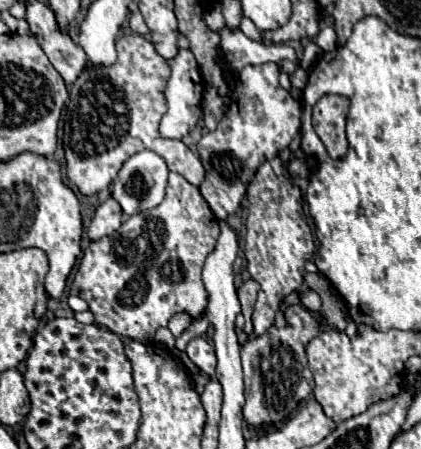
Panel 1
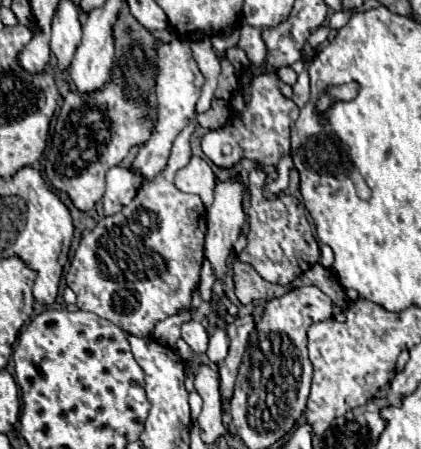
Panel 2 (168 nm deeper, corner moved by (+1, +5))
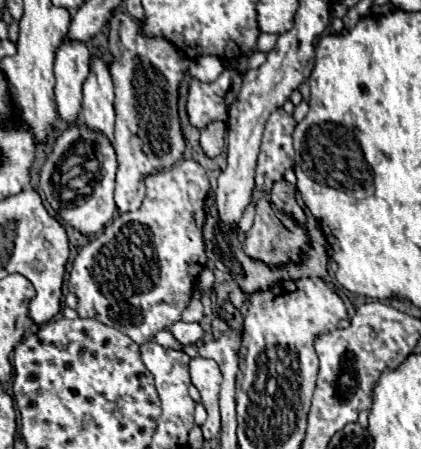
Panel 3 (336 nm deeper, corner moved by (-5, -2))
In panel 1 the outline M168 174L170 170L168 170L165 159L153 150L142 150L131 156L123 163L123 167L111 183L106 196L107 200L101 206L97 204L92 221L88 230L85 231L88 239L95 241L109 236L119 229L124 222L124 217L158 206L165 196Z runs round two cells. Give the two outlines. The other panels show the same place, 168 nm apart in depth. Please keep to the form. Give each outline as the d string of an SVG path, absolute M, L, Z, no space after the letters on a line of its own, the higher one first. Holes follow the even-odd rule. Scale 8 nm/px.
M142 150L123 163L123 167L111 183L108 194L113 195L113 198L119 202L126 216L131 216L137 212L154 208L161 203L165 196L168 174L170 170L163 157L153 150Z
M107 194L107 200L97 204L96 211L88 226L85 234L90 241L100 240L104 236L109 236L116 232L124 222L124 214L119 202L113 198L113 195Z

